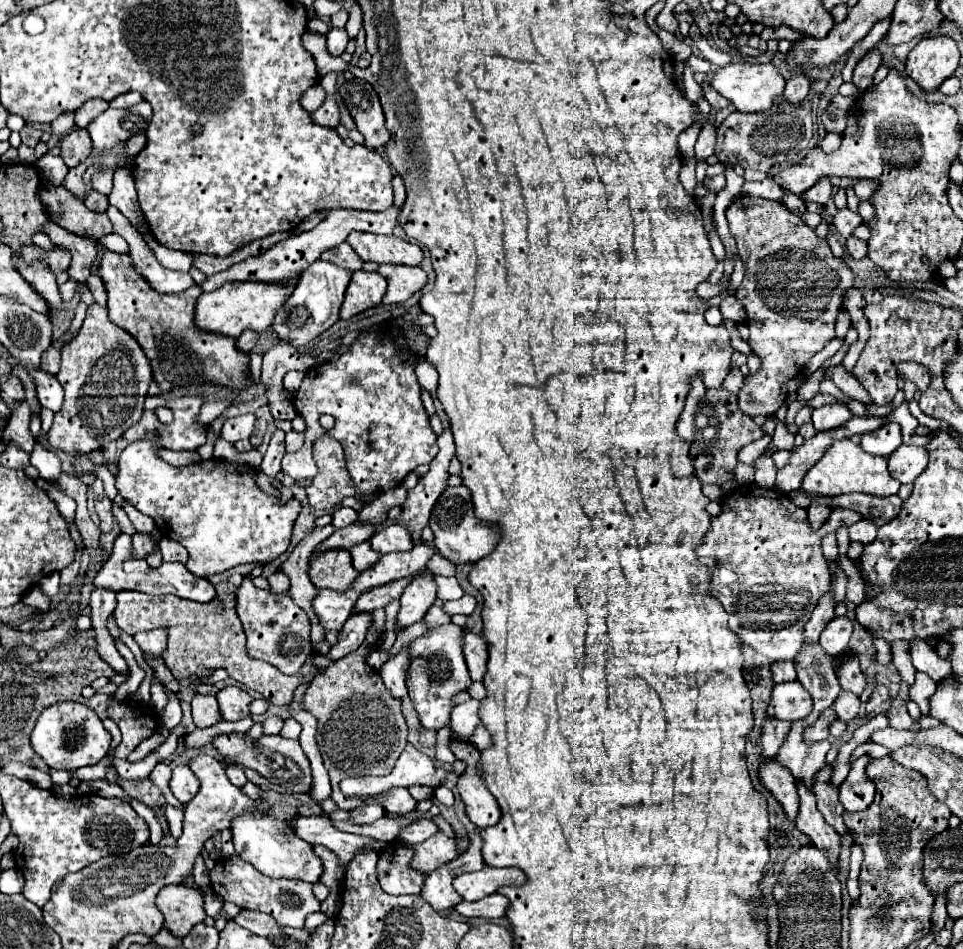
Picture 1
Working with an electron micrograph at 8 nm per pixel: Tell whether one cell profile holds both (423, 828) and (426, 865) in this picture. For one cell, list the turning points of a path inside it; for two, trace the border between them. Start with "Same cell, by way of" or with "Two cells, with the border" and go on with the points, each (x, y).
Two cells, with the border (409, 844), (423, 843), (424, 841), (427, 841), (430, 837), (433, 837), (435, 834), (441, 832)

